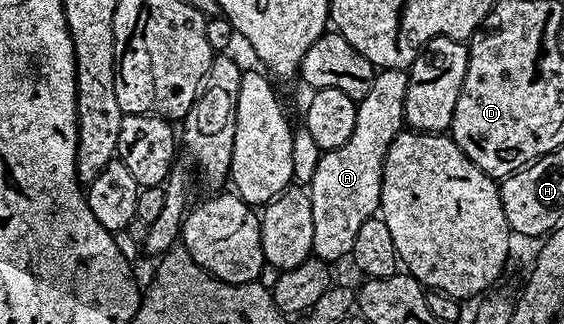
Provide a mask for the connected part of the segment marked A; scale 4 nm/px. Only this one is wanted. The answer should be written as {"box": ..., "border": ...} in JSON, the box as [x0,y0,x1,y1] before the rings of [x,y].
{"box":[310,67,408,261],"border":[[[399,67],[377,70],[370,93],[356,105],[354,133],[350,141],[333,151],[325,151],[314,169],[310,184],[312,212],[314,213],[314,241],[312,255],[317,259],[333,261],[351,256],[354,237],[367,219],[380,209],[380,190],[384,158],[394,137],[405,126],[404,102],[408,71]]]}

